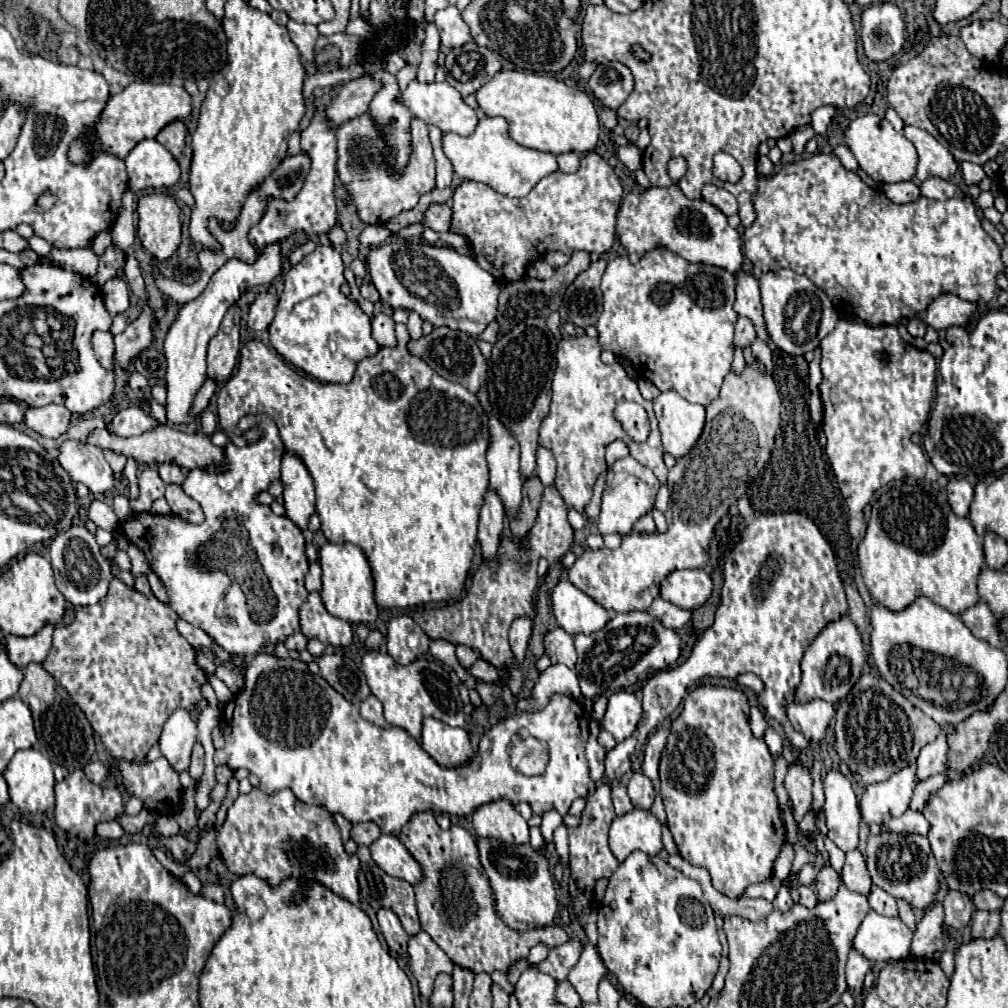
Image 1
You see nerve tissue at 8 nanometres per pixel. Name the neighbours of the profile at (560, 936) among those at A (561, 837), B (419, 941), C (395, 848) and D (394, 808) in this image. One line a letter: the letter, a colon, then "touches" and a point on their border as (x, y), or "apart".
A: apart
B: touches (439, 946)
C: touches (413, 859)
D: touches (413, 816)

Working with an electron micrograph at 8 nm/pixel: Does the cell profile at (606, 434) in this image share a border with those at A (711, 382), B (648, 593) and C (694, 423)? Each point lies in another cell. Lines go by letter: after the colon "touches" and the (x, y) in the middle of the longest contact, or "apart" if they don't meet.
A: touches (599, 344)
B: touches (667, 476)
C: touches (658, 427)

